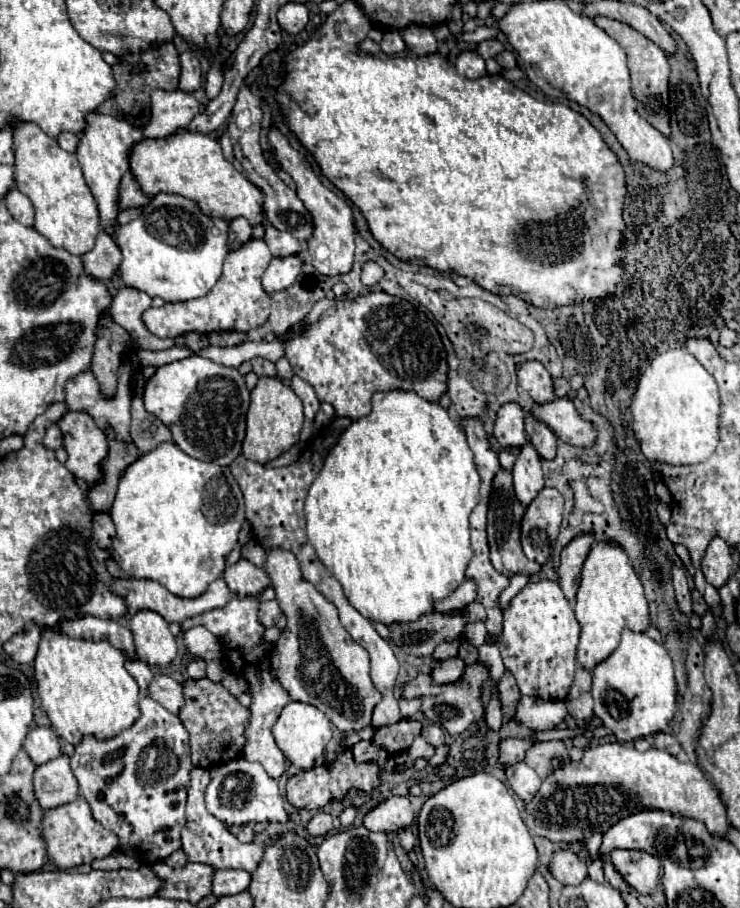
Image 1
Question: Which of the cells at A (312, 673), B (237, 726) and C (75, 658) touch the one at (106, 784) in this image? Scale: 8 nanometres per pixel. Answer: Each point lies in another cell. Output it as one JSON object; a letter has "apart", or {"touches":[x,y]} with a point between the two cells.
{"A":"apart","B":{"touches":[189,738]},"C":{"touches":[117,732]}}

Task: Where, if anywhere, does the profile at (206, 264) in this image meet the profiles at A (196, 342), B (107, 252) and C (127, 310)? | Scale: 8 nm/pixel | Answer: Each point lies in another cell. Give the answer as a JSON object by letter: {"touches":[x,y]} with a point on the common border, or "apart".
{"A":"apart","B":{"touches":[120,253]},"C":{"touches":[139,290]}}

